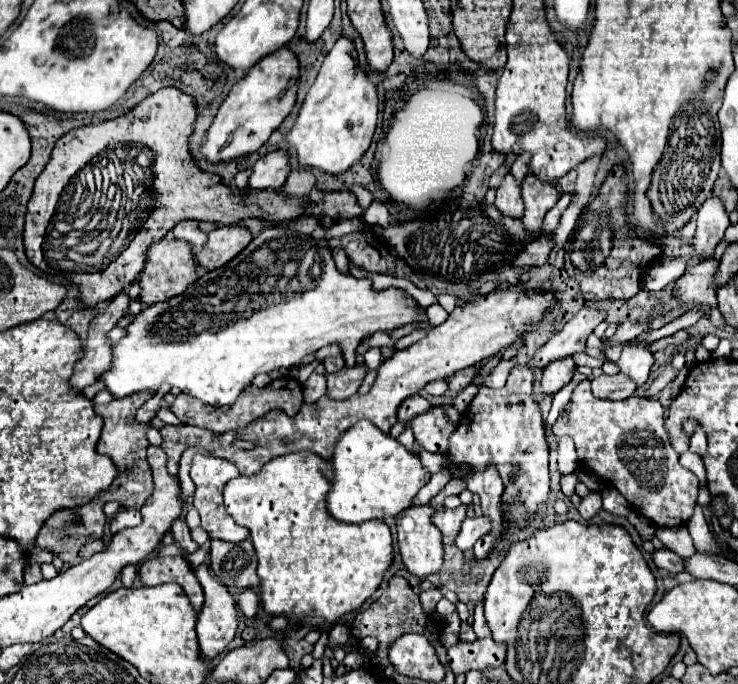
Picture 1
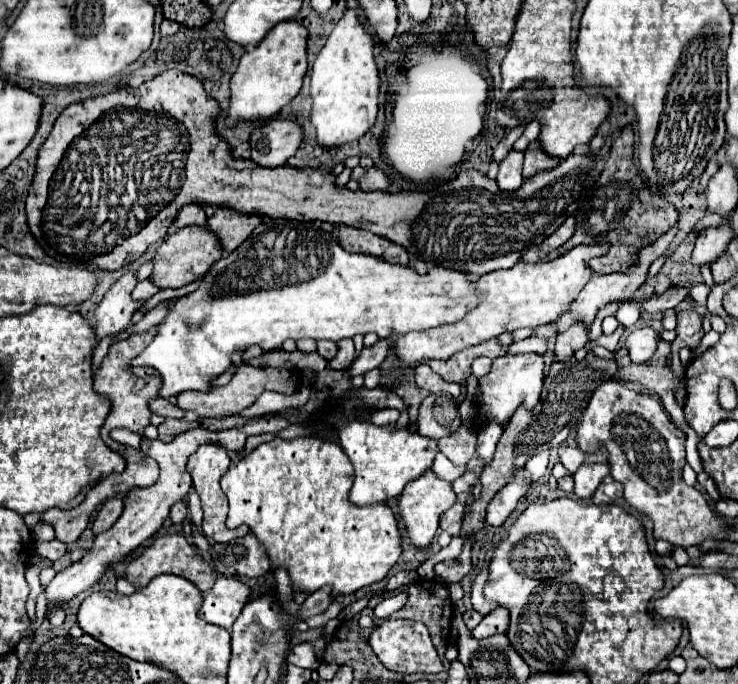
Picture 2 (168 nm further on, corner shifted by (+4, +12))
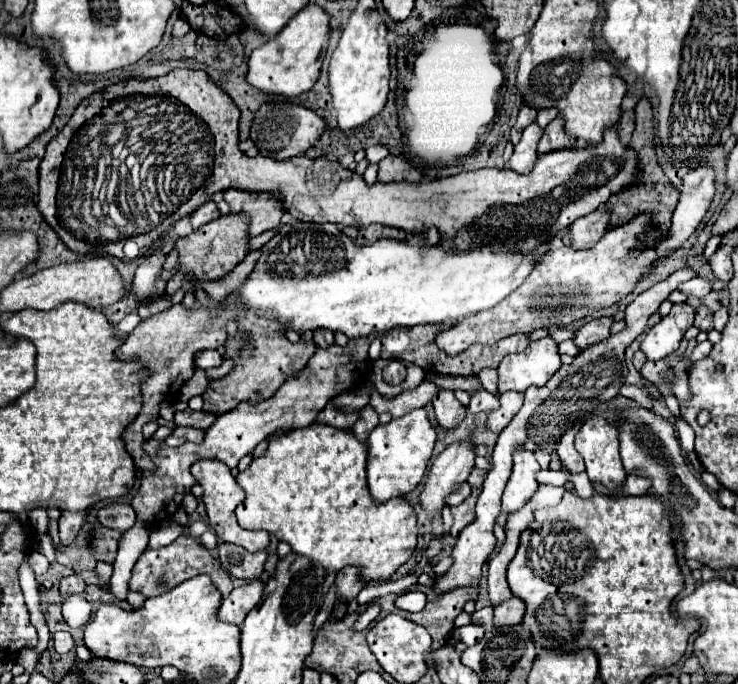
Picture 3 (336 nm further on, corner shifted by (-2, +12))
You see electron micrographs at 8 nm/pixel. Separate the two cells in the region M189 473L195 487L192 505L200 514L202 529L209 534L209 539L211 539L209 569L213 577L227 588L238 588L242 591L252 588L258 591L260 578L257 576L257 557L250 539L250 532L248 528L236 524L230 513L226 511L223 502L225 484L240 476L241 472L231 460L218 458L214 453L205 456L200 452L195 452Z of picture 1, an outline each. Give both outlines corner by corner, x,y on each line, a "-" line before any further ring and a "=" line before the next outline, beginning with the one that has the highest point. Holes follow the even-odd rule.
195,452
189,473
195,487
192,505
200,514
201,527
209,534
209,539
224,540
228,543
240,543
242,540
249,539
250,532
248,528
243,528
243,526
236,524
230,513
226,511
223,502
225,484
241,475
236,464
233,464
231,460
218,458
214,453
210,456
205,456
200,452
=
250,538
240,543
211,539
209,556
209,569
220,584
242,591
247,588
258,591
257,557

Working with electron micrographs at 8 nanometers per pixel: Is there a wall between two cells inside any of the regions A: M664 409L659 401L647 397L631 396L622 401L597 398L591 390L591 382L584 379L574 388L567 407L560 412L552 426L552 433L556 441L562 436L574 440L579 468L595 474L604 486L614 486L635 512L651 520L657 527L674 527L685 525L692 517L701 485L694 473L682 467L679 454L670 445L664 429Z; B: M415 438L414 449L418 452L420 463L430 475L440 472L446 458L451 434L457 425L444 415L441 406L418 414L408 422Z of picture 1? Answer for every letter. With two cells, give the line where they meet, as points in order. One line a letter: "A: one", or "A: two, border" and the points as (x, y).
A: one
B: two, border (415, 441), (428, 451), (437, 451), (445, 455)

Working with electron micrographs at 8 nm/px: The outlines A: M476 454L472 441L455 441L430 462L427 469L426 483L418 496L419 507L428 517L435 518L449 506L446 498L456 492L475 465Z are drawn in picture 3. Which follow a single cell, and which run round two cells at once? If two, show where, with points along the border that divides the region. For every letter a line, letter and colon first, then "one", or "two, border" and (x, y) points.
A: one

